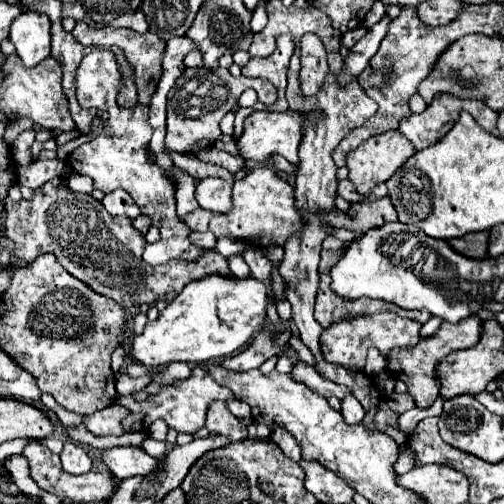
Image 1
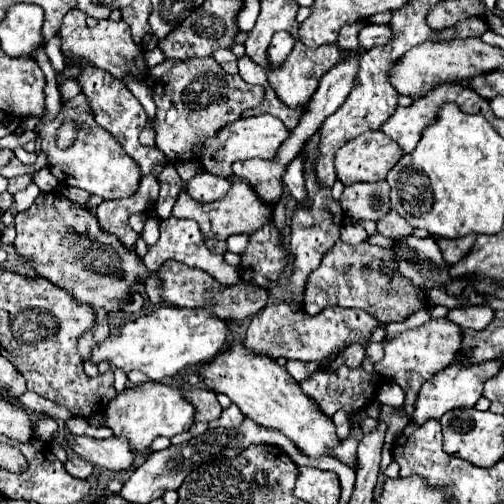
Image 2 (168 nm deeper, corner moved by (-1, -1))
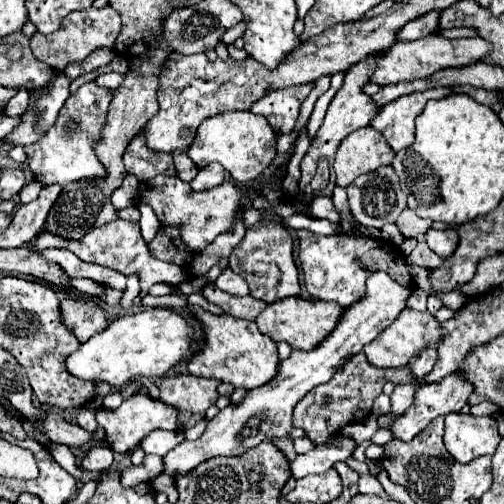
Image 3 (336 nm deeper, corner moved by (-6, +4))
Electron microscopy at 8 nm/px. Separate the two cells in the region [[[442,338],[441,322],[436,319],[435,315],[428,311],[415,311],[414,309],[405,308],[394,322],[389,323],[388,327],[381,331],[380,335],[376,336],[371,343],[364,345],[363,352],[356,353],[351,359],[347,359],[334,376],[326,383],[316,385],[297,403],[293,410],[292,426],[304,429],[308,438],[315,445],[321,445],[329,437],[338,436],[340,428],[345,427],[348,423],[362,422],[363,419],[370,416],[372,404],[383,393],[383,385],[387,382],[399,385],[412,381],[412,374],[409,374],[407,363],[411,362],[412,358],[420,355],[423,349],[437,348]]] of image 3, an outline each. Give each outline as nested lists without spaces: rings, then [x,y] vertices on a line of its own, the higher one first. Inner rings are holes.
[[[405,308],[394,322],[389,323],[388,327],[381,331],[380,335],[376,336],[371,343],[364,345],[363,354],[371,365],[378,368],[400,368],[407,366],[407,363],[420,355],[423,349],[437,348],[442,338],[441,322],[435,315],[428,311]]]
[[[363,352],[347,359],[344,365],[326,383],[312,388],[293,410],[292,426],[304,429],[308,438],[321,445],[331,436],[338,436],[341,427],[348,423],[358,423],[370,416],[372,404],[383,393],[383,385],[393,382],[395,385],[412,381],[409,367],[378,368],[371,365]]]

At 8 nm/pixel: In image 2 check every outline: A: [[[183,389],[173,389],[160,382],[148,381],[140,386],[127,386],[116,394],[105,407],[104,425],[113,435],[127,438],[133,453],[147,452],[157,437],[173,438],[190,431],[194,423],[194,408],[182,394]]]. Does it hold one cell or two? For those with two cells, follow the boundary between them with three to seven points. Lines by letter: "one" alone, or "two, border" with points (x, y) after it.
A: one

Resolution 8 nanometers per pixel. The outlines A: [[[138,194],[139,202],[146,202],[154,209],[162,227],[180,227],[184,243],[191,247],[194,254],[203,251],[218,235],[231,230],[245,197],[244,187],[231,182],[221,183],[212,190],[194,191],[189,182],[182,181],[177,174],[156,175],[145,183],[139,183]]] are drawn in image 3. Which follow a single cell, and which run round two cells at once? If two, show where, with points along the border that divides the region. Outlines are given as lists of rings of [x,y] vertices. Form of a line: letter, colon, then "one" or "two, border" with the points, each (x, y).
A: one

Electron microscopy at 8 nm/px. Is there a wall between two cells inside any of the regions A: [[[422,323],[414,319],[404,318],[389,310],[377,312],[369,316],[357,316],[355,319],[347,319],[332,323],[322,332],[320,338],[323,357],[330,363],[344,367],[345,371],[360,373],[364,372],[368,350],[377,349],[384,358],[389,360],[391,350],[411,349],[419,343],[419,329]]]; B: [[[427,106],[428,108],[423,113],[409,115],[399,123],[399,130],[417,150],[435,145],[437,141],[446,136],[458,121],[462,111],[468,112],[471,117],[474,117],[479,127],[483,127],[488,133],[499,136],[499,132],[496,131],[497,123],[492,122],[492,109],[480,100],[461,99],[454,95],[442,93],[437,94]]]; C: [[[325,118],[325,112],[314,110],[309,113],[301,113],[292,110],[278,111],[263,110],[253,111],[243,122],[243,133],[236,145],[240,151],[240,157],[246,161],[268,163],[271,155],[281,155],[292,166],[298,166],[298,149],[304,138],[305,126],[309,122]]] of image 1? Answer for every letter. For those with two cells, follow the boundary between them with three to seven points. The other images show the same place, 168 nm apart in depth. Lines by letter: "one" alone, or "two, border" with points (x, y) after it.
A: one
B: one
C: one

